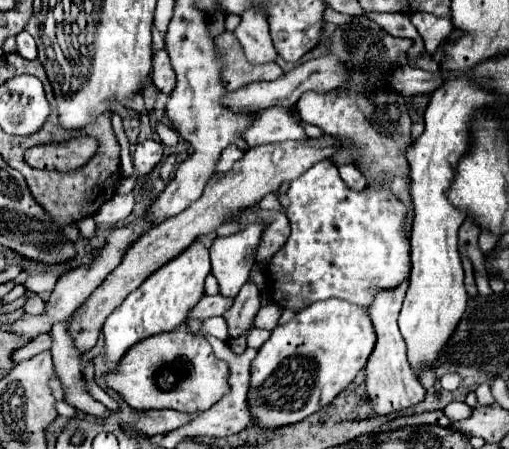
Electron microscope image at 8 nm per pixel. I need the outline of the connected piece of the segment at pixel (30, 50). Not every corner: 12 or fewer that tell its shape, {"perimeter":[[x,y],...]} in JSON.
{"perimeter":[[29,33],[17,35],[17,53],[25,59],[37,59],[37,47]]}

